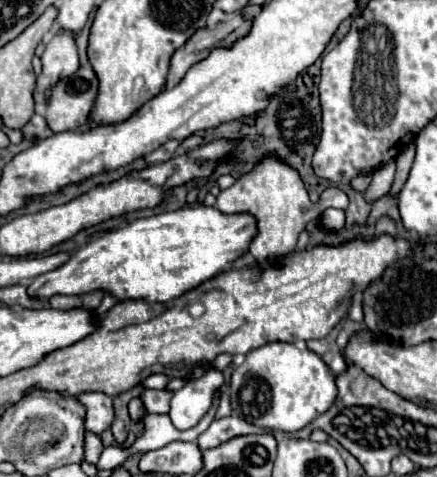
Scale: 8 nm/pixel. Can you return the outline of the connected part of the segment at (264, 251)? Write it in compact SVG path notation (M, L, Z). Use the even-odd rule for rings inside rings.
M267 155L261 159L249 173L239 177L231 187L223 189L217 195L215 207L223 213L245 213L249 211L259 221L259 235L253 239L249 253L261 263L267 257L279 257L295 251L299 233L307 227L309 221L319 217L329 207L345 209L349 205L347 193L341 189L325 189L317 203L309 201L307 189L303 179L299 177L297 169L291 169L279 155Z

